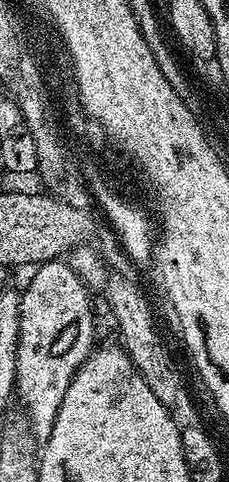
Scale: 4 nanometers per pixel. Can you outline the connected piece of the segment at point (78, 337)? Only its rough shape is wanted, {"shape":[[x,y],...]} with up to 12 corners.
{"shape":[[63,259],[20,295],[16,392],[37,441],[94,351],[90,288]]}

